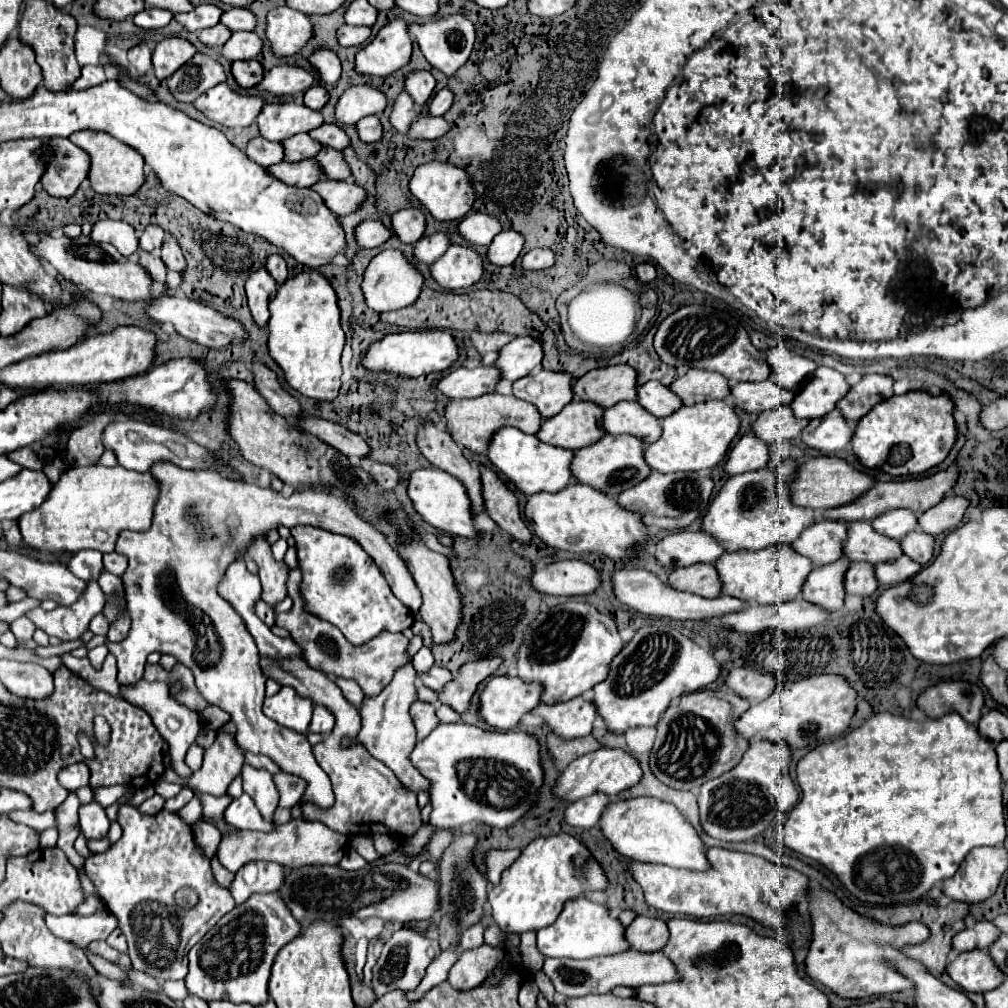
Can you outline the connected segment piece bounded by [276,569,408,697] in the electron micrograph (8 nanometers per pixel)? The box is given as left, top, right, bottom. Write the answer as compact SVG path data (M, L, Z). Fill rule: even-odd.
M292 569L290 577L288 577L288 597L292 597L294 605L288 613L276 615L276 625L284 627L290 633L290 637L302 647L306 663L312 669L318 669L318 671L326 673L328 677L352 679L362 687L366 697L376 697L392 681L392 659L406 659L404 649L408 645L408 639L402 633L386 631L386 633L380 633L374 639L366 641L364 645L352 645L336 625L332 625L328 621L320 621L318 617L314 617L312 613L306 611L306 603L300 593L300 583L302 583L302 573L298 569ZM386 653L394 653L394 655L386 655ZM400 653L402 653L402 657L400 657Z

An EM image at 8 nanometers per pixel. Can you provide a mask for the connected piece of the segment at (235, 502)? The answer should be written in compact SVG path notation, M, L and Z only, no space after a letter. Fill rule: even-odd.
M166 463L154 465L150 473L160 485L152 527L144 533L122 531L116 541L116 551L128 557L128 569L122 581L128 611L132 613L128 637L120 643L106 645L108 653L118 661L118 681L122 685L138 683L150 653L174 655L194 673L202 697L210 705L230 713L236 725L236 743L242 749L264 753L272 757L282 771L304 777L308 787L300 805L312 801L318 807L330 807L334 803L332 785L316 763L306 735L290 731L262 713L266 675L260 669L258 649L242 617L220 597L218 583L228 565L246 555L254 539L266 537L268 531L282 525L290 529L294 525L314 525L356 539L376 561L392 593L412 613L418 613L422 599L412 573L386 537L372 529L370 523L362 521L352 505L342 497L334 497L334 493L306 489L284 495L254 483L230 481L208 469L188 471ZM204 619L210 627L204 625Z

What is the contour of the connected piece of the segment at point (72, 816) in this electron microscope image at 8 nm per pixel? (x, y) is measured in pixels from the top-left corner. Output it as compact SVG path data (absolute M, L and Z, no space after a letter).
M70 793L68 799L56 809L56 819L58 819L58 847L68 855L72 865L80 871L80 867L84 869L86 859L78 855L74 849L74 841L80 835L78 809L80 809L80 799L76 797L76 793Z

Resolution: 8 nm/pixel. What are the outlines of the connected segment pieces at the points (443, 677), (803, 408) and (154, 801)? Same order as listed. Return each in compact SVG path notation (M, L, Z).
M432 667L426 675L422 675L422 683L426 685L426 687L430 687L430 689L434 689L436 693L440 693L442 691L442 687L446 685L446 683L450 683L452 681L452 673L448 671L448 669L442 669L442 667Z
M818 367L808 385L794 397L790 407L800 419L824 417L848 391L850 385L842 373L832 367Z
M156 793L156 795L152 795L150 799L146 799L138 809L140 809L142 813L150 813L150 815L154 815L154 813L158 813L158 811L164 807L164 803L166 803L166 799L160 797L160 795Z

